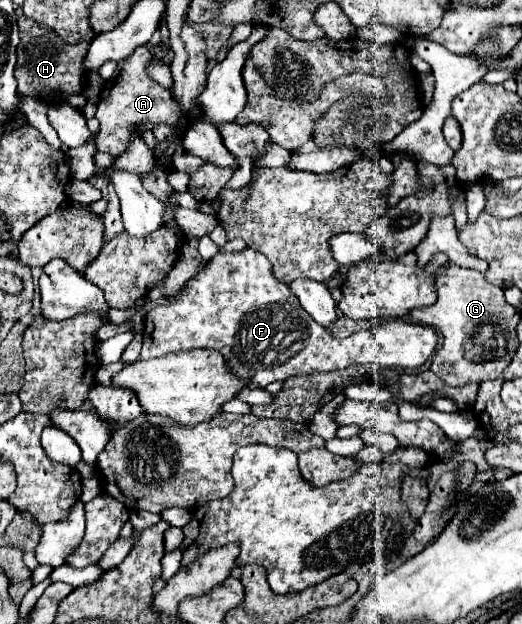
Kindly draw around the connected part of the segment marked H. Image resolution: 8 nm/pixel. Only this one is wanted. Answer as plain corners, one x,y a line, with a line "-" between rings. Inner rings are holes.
20,16
18,28
28,28
20,36
20,46
16,50
18,62
16,62
16,82
18,82
18,92
44,100
52,90
60,90
60,96
64,94
74,94
82,92
86,74
82,70
82,58
88,52
88,42
80,44
66,44
56,32
50,28
38,26
34,20

